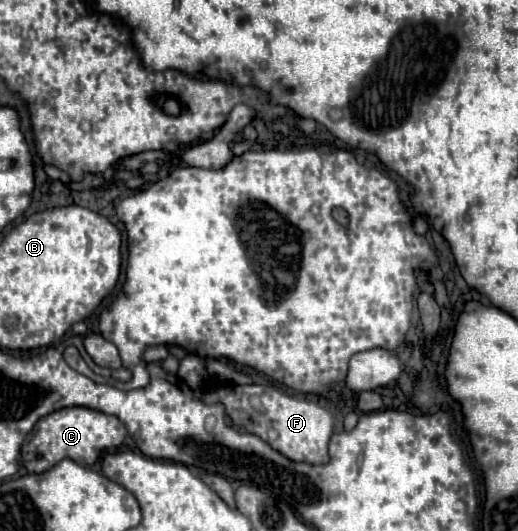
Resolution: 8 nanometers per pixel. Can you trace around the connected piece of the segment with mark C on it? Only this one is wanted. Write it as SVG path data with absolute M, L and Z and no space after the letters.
M68 407L54 411L38 421L30 439L26 439L22 445L22 461L30 473L44 473L66 457L80 465L94 465L106 449L122 445L124 437L126 427L118 417L88 407Z

